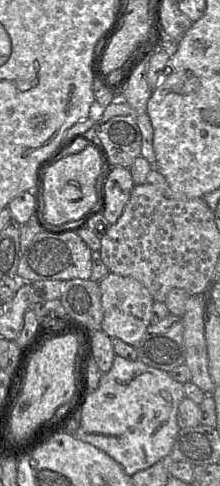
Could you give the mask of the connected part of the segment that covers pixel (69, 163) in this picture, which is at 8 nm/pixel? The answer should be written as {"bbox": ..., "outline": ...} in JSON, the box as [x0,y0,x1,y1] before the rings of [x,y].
{"bbox":[40,148,105,229],"outline":[[[88,148],[84,152],[65,157],[45,173],[40,205],[46,221],[55,229],[82,221],[100,206],[99,185],[105,172],[105,158],[100,151]]]}

